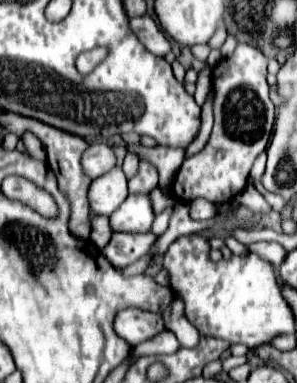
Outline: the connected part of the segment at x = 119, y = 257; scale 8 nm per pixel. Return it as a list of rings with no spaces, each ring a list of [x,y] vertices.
[[[114,233],[110,243],[102,249],[104,257],[116,265],[116,267],[126,267],[146,255],[156,241],[154,233]]]

